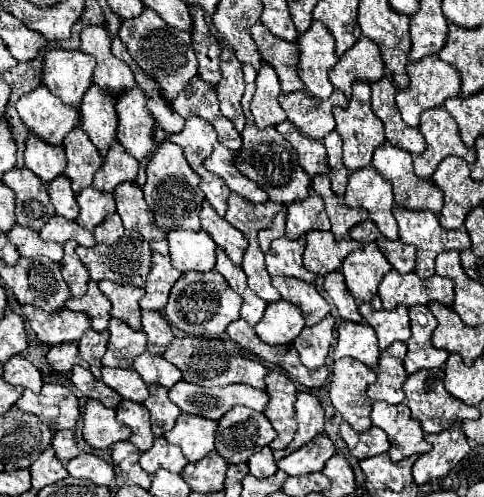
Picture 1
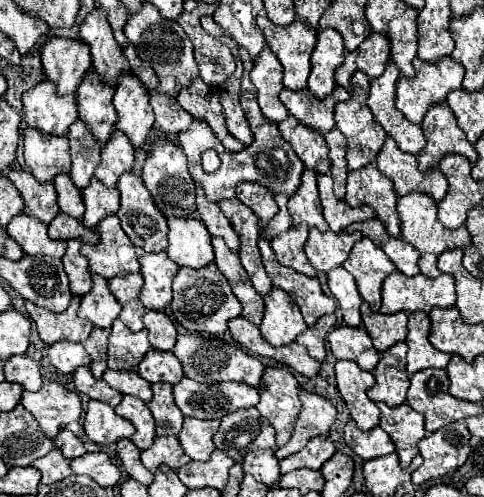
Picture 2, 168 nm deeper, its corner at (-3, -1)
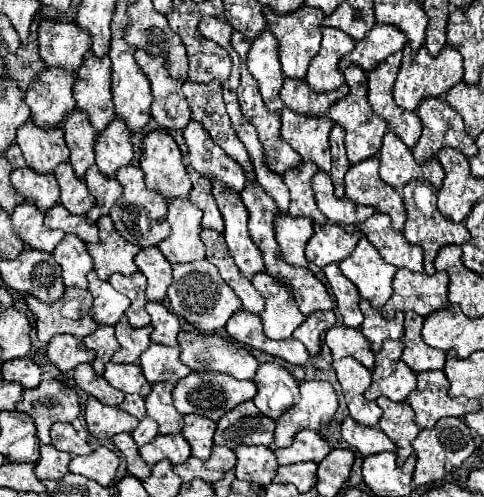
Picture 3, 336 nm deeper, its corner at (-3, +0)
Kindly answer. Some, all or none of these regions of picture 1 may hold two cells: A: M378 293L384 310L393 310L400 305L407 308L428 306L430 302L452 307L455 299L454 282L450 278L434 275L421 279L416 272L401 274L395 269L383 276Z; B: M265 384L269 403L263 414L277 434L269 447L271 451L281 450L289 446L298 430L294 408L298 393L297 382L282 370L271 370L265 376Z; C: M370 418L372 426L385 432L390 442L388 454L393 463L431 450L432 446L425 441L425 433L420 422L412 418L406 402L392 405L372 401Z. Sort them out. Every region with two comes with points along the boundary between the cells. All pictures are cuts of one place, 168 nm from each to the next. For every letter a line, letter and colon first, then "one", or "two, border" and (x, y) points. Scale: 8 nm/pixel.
A: one
B: one
C: one

